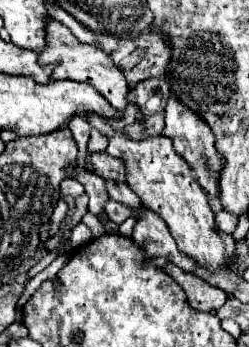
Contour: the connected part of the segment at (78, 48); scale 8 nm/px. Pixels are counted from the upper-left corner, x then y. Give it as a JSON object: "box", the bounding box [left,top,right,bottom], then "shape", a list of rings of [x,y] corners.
{"box":[38,20,128,110],"shape":[[[52,20],[48,22],[48,46],[44,46],[38,54],[38,62],[40,66],[46,66],[46,64],[54,64],[54,70],[52,70],[52,80],[74,80],[74,82],[86,82],[90,84],[92,88],[96,88],[116,110],[124,110],[128,100],[126,100],[126,94],[128,94],[128,84],[126,84],[126,78],[124,74],[120,74],[120,70],[116,70],[114,62],[110,60],[110,56],[106,52],[102,52],[100,48],[96,48],[94,44],[84,44],[80,42],[64,24]]]}

